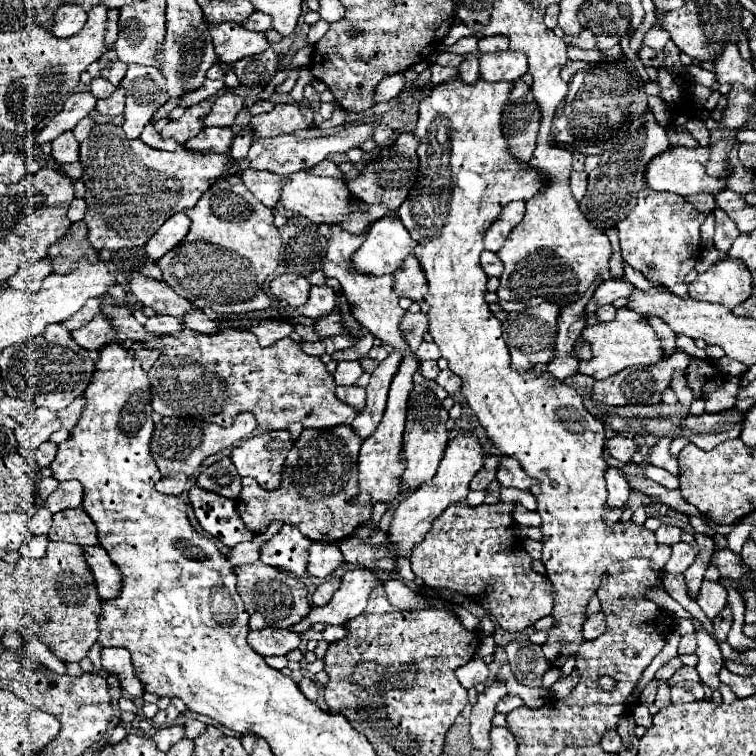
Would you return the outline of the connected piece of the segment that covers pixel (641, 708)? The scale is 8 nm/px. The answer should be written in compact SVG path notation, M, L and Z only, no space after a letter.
M641 703L635 705L635 709L633 709L633 719L635 719L635 723L641 725L641 727L651 725L651 713L649 713L649 709L647 709L645 705L641 705Z

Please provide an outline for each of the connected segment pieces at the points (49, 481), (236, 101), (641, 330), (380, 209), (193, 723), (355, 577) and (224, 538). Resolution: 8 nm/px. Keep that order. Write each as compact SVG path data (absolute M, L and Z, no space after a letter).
M43 477L41 483L39 483L39 493L37 493L37 499L39 501L45 501L49 497L49 493L53 493L57 489L59 481L55 481L53 477Z
M227 91L223 95L219 95L211 107L211 113L203 119L203 125L209 127L225 127L225 125L233 125L235 115L243 109L243 97Z
M627 307L617 309L617 315L609 323L587 325L581 331L581 337L591 345L593 357L589 361L579 361L579 373L589 375L593 379L607 379L617 371L631 367L631 365L651 365L661 359L661 341L657 333L649 327L647 319Z
M299 169L295 173L291 173L287 177L287 181L281 187L281 199L279 203L291 211L291 213L299 213L303 217L307 217L313 223L327 223L331 225L333 221L341 221L341 225L351 231L351 233L361 233L365 231L367 223L373 223L375 219L383 217L383 215L393 215L391 211L387 211L383 205L365 205L367 213L365 215L349 215L351 207L349 207L349 197L353 197L349 193L349 189L345 191L345 181L343 179L333 179L333 177L319 177L313 175L309 169Z
M189 719L189 721L185 723L185 737L195 739L195 737L199 737L201 733L205 733L207 727L209 727L209 725L203 723L203 721L199 721L199 719Z
M355 567L345 571L341 577L341 587L335 591L329 605L313 607L311 613L305 617L305 621L299 621L293 625L295 633L311 629L315 623L331 623L331 625L343 625L349 619L357 617L367 607L369 593L381 583L377 577L377 569L369 567Z
M193 485L189 491L189 501L195 509L199 525L227 547L235 547L237 543L251 541L255 537L255 533L245 529L233 499L219 497L211 491Z

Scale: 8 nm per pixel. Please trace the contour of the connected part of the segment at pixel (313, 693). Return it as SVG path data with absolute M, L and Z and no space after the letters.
M307 677L301 679L299 689L301 689L301 693L303 693L307 699L317 701L317 687L315 687L315 681L313 681L313 679L307 679Z

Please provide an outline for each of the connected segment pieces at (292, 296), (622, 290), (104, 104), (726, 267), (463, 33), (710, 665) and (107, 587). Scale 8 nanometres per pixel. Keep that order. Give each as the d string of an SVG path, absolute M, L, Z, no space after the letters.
M279 275L269 283L269 293L279 301L287 301L291 307L299 307L307 301L309 287L303 275Z
M613 279L611 281L603 281L595 289L591 301L587 303L587 313L597 311L601 305L613 303L619 297L629 297L633 291L635 291L635 287L631 283L627 283L627 281L613 281Z
M117 87L117 91L111 97L97 101L97 111L101 115L109 115L109 117L121 115L123 107L125 107L125 93L121 93L121 87Z
M729 255L713 263L711 269L699 273L697 279L689 285L689 295L697 301L719 303L727 309L733 309L751 293L751 273L741 259Z
M455 23L455 25L449 29L449 35L445 37L445 41L443 41L443 43L445 43L445 45L453 45L457 39L468 36L475 37L475 33L473 33L467 25L457 25L457 23Z
M705 627L697 629L695 631L695 637L697 637L697 673L701 677L701 681L705 681L709 687L717 689L719 687L719 669L723 667L723 657L721 657L721 651L719 651L719 645L717 641L709 635L709 631Z
M87 545L83 549L83 561L87 563L91 575L95 577L95 585L99 591L99 597L117 597L117 589L121 583L121 573L117 573L117 567L101 549L101 545Z

